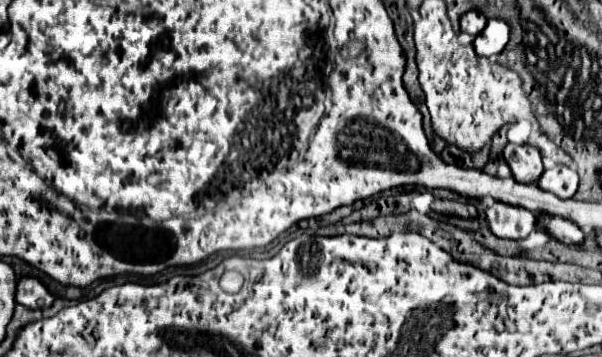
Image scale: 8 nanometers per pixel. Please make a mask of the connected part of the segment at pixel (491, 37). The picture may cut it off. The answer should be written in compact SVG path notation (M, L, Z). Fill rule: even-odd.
M488 19L488 25L484 27L484 31L478 33L474 39L474 49L482 57L492 57L506 47L508 39L510 39L510 27L506 25L506 21Z

